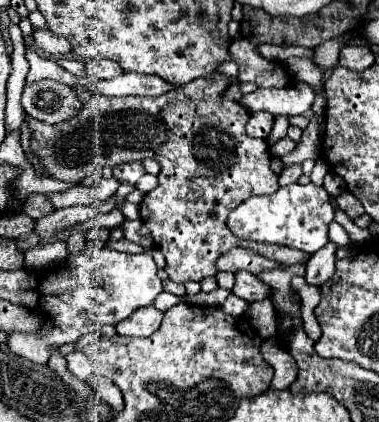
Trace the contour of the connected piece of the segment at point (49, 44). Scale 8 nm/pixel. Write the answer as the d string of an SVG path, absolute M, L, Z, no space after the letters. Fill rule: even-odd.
M34 29L34 33L32 33L32 43L34 43L34 47L42 49L42 51L48 53L48 55L66 55L66 53L72 51L68 39L56 37L56 35L48 33L46 29Z

